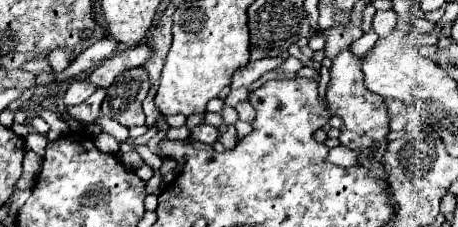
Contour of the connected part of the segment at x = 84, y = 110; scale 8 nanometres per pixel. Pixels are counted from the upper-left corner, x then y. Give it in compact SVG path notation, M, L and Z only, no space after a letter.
M96 91L92 97L88 97L84 103L76 105L74 109L68 109L68 113L78 119L78 121L86 121L86 123L94 123L100 115L100 103L104 99L106 91Z

